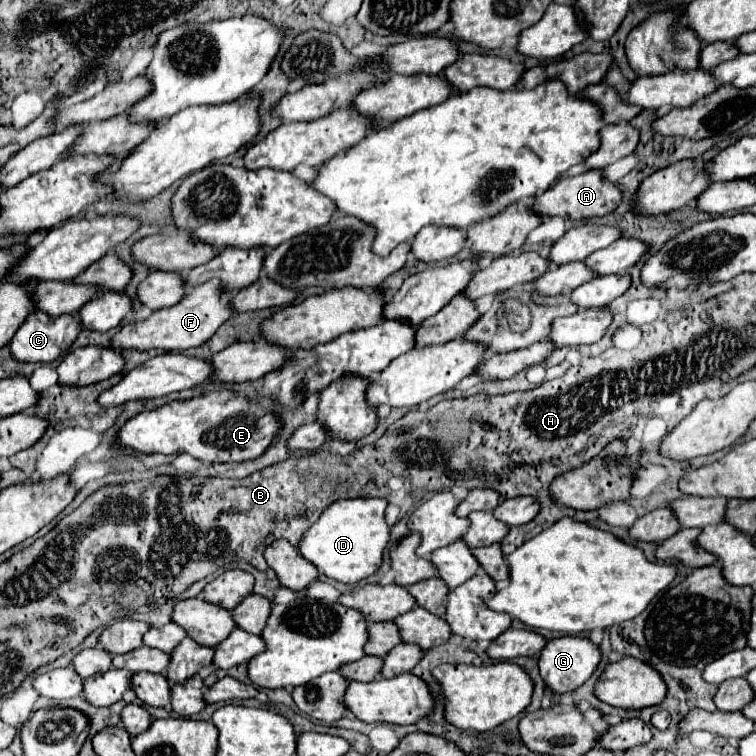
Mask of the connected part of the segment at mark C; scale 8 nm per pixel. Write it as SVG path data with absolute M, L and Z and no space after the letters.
M37 309L17 329L9 347L17 361L55 361L63 351L67 353L81 331L77 315L45 317Z

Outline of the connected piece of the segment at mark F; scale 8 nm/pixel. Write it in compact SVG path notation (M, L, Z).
M207 281L205 285L197 285L197 289L189 289L187 295L173 307L157 309L147 319L131 325L123 325L123 329L113 337L115 349L163 349L163 351L185 351L191 347L203 345L229 317L233 317L233 307L229 299L223 301L221 293L217 293L217 281Z

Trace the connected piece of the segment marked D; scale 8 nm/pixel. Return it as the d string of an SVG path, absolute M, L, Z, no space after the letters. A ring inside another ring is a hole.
M339 499L331 503L321 517L303 533L299 553L329 579L339 583L357 583L383 561L383 549L389 541L389 525L385 523L385 499Z

